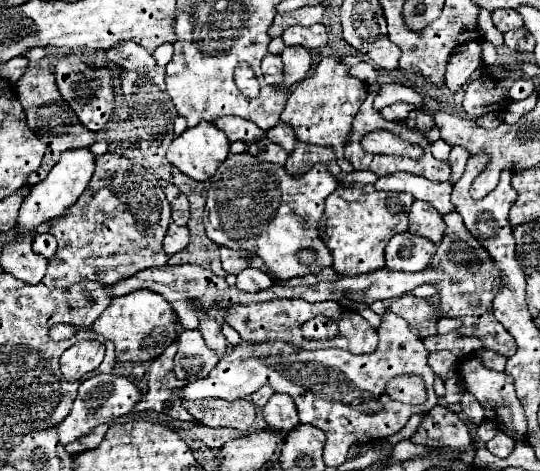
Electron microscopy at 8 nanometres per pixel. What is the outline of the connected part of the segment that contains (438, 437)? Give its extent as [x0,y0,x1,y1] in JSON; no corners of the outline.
[410,405,472,449]

